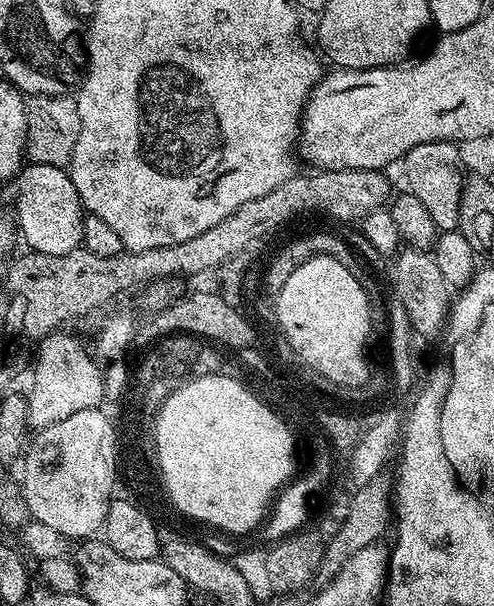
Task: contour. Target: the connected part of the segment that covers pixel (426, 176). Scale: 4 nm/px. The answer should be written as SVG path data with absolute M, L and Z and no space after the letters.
M452 141L419 143L419 147L411 147L411 151L405 153L399 168L405 172L408 192L413 193L419 203L423 203L437 230L456 230L459 223L459 199L463 195L463 183L467 176L467 170L461 165L458 146Z

